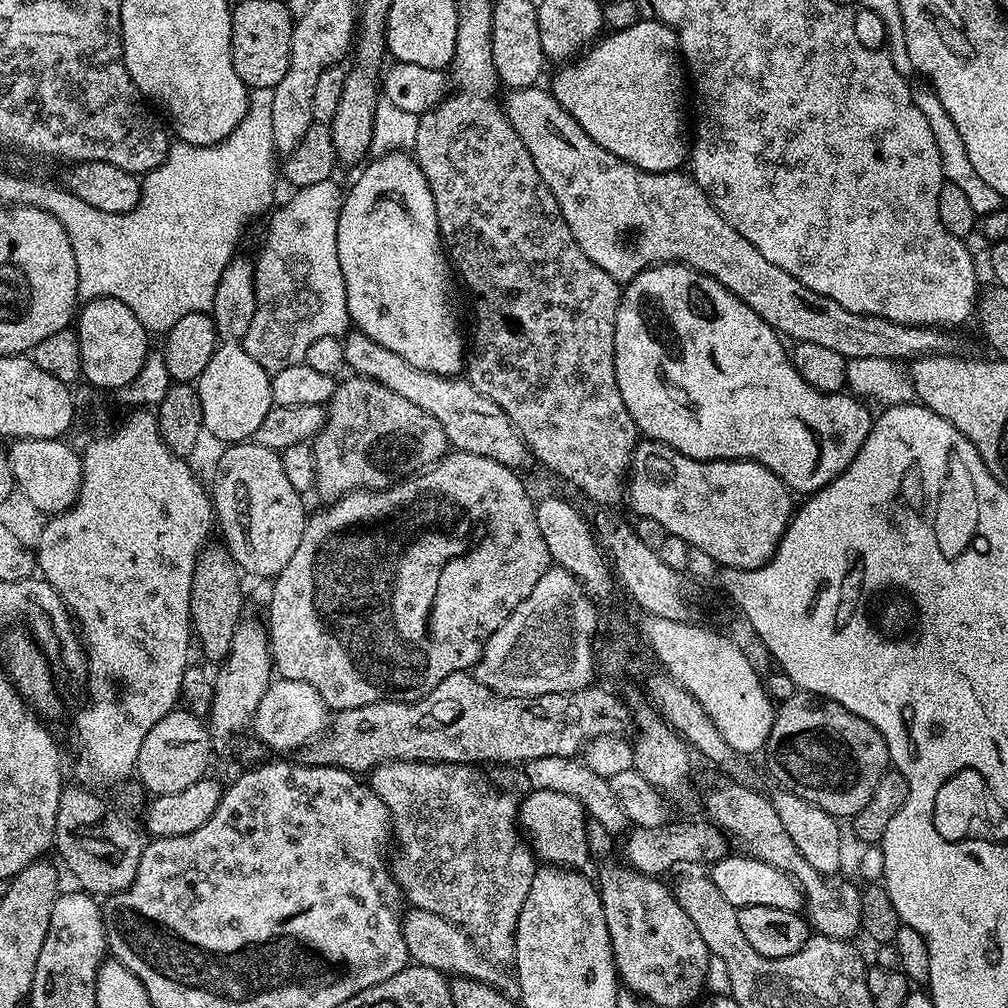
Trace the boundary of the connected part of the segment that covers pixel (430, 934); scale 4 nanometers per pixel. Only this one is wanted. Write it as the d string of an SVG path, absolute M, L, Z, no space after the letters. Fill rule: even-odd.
M409 907L408 913L403 913L402 927L404 941L408 955L415 963L424 964L427 968L433 968L443 972L452 978L467 978L481 980L484 984L503 989L505 969L501 965L493 964L476 943L465 934L454 922L442 918L438 914L430 914L430 910Z

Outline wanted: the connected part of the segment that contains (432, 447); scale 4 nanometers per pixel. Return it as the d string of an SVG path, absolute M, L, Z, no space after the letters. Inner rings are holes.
M349 375L349 380L340 380L336 385L334 394L331 400L326 405L326 419L320 431L316 433L311 441L312 449L314 450L314 470L316 471L316 487L315 495L320 495L324 502L340 500L346 494L351 492L379 492L385 488L392 487L393 484L409 477L417 475L434 464L440 463L450 451L450 445L446 438L446 430L442 430L442 426L438 424L438 418L434 418L430 414L426 414L426 410L422 410L422 406L414 406L414 402L402 398L402 394L396 394L394 390L390 390L386 386L382 386L378 382L374 382L365 376Z

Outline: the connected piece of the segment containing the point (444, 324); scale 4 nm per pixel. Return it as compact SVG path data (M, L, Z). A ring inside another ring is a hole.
M394 151L387 155L377 155L373 159L373 164L365 163L363 165L364 173L357 178L352 184L352 189L347 189L344 205L340 211L338 218L338 262L342 266L342 278L346 282L346 306L348 307L348 319L354 325L355 331L366 334L366 338L374 338L374 342L378 342L378 346L386 346L386 350L390 350L394 354L398 354L398 358L406 358L406 362L410 362L410 366L418 366L418 370L426 370L433 372L439 376L459 377L466 368L466 336L460 333L460 320L456 317L456 308L452 305L452 276L454 280L454 272L450 267L449 257L446 255L446 249L440 239L440 227L438 226L438 218L436 217L436 207L434 206L434 194L430 194L430 186L426 182L426 174L422 174L422 170L417 166L415 159L407 151Z

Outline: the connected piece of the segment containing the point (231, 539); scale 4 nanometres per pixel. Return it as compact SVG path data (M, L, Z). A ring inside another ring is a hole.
M241 442L238 444L229 444L223 449L225 452L221 454L220 461L216 464L216 477L210 483L210 504L214 509L214 520L220 523L220 528L224 531L223 543L229 552L232 553L232 559L240 565L245 573L248 572L252 576L268 576L274 578L284 569L286 562L290 562L290 558L294 555L294 550L298 550L298 542L302 542L302 534L304 533L304 525L306 523L306 511L304 512L305 497L298 490L294 490L294 486L290 486L286 473L282 470L282 462L280 461L280 453L275 452L273 448L267 448L255 442Z

